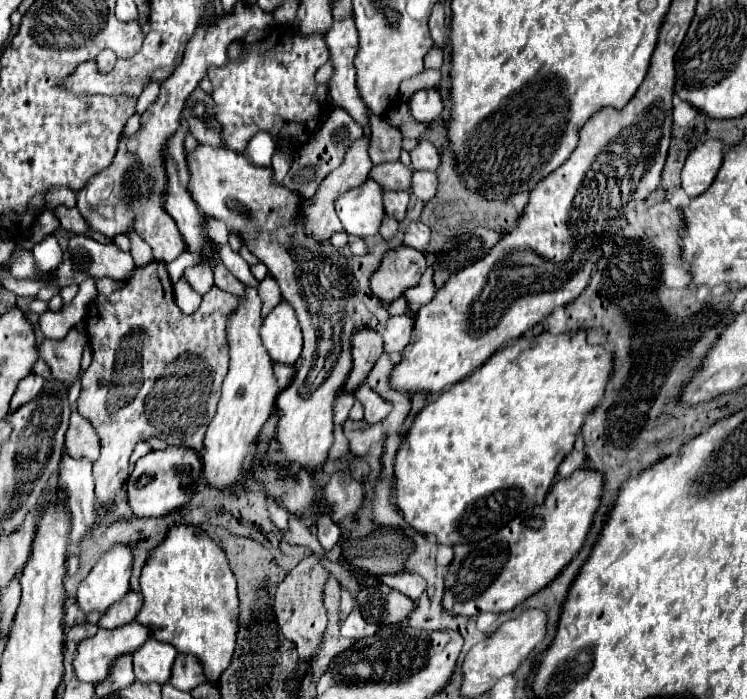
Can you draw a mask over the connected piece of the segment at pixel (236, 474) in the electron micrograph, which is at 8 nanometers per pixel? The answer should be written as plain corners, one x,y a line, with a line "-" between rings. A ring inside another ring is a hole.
247,286
247,296
239,300
237,312
229,318
229,352
231,352
231,366
227,378
221,388
221,400
217,404
215,418
211,420
205,440
203,440
203,476
207,484
219,492
235,486
243,480
243,462
247,458
249,446
257,442
257,436
267,422
275,398
279,394
275,374
273,374
273,360
265,350
261,336
261,300
257,290

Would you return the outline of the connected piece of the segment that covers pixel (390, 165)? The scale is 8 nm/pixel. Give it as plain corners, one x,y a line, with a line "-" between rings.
387,162
373,166
369,178
375,180
383,190
409,190
411,168
405,168
401,162

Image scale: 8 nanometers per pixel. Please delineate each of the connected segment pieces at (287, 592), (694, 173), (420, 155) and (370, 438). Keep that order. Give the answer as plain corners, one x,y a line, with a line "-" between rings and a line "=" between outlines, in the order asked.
309,556
309,558
303,558
275,590
275,614
277,614
281,632
287,636
287,640
297,642
301,666
305,666
311,654
319,648
323,630
327,626
327,614
323,608
323,584
327,576
329,572
321,564
321,560
317,556
=
721,140
699,142
689,152
681,172
685,194
689,198
703,194
713,184
721,164
723,164
723,142
=
419,140
419,144
409,152
411,154
411,166
415,170
431,170
435,172
441,158
439,158
439,152
435,150
435,146
427,140
=
347,418
343,422
343,430
349,440
349,452
357,454
357,456
365,456
373,444
383,440
383,428
377,424
369,426
365,420
355,422
355,420

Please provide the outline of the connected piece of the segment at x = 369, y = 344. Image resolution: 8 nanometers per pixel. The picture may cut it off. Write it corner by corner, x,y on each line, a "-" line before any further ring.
361,328
351,338
351,354
353,354
353,368
347,378
347,390
353,392
361,386
371,372
377,358
383,354
383,338
373,328

